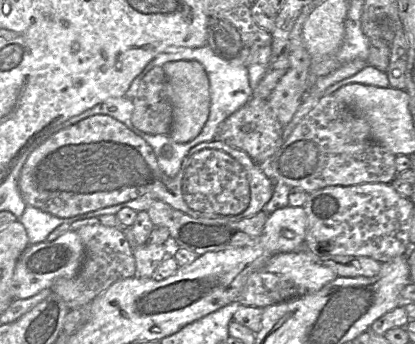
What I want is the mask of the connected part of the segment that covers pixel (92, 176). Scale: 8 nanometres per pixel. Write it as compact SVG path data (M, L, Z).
M94 115L87 117L63 130L46 138L38 147L36 147L27 157L20 173L19 190L20 194L28 206L35 207L43 212L50 213L60 218L69 218L78 214L92 212L108 206L124 203L137 199L139 197L151 197L155 200L166 202L173 208L194 218L211 218L214 220L227 220L246 209L250 201L250 170L256 165L260 165L267 160L255 161L251 160L246 153L230 147L226 143L218 140L204 142L193 147L184 157L179 172L174 177L167 176L159 167L157 157L155 156L151 146L140 136L136 135L122 122L108 115Z

